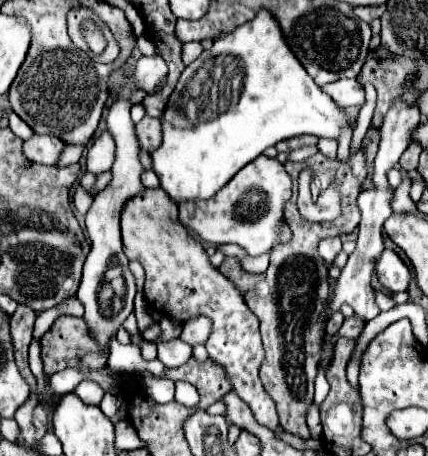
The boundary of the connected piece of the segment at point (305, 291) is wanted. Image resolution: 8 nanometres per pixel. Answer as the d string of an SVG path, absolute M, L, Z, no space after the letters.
M359 147L357 153L349 153L349 159L345 163L341 163L339 159L327 159L325 155L317 153L303 163L291 163L291 161L285 163L285 169L293 179L293 187L297 187L297 175L307 163L315 169L315 175L327 177L327 171L335 175L343 193L343 215L331 223L309 223L303 221L297 211L285 211L285 221L293 231L293 239L273 249L271 263L265 273L261 275L245 273L239 267L235 257L225 257L219 267L219 273L235 283L235 287L243 293L247 307L261 321L261 337L265 347L261 381L277 405L279 427L301 439L311 437L309 427L305 423L305 415L313 401L313 381L317 375L323 317L329 301L329 283L327 283L329 265L325 265L317 255L317 245L323 237L345 235L359 225L361 215L355 199L361 191L359 185L367 177L367 169L369 169L365 159L365 147Z

